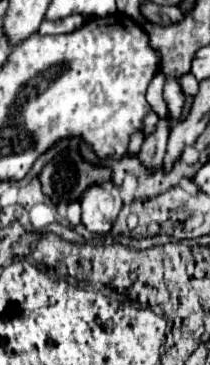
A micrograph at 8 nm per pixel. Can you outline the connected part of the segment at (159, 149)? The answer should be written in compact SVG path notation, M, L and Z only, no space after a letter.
M159 121L157 131L143 141L143 147L139 151L141 163L149 169L157 169L157 165L163 165L165 157L165 147L167 147L167 137L169 137L171 125L167 121Z

